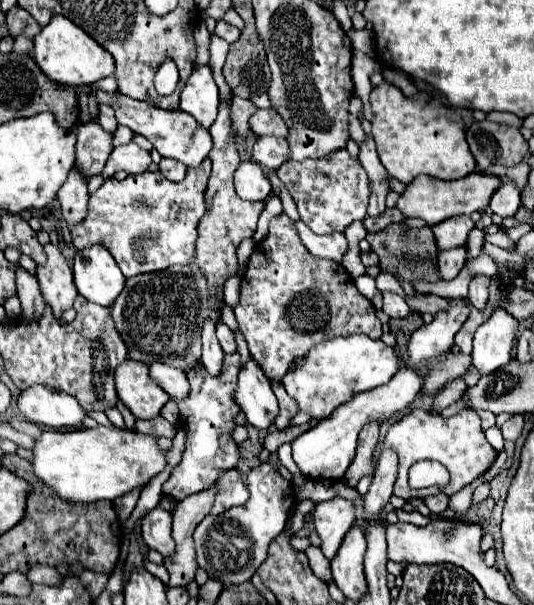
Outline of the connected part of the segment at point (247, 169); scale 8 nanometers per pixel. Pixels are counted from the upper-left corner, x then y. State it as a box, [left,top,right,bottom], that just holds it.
[234,160,272,202]

